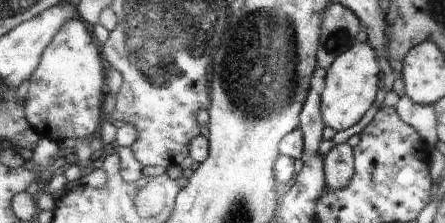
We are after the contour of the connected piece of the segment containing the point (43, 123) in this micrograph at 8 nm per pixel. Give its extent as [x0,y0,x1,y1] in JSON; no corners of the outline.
[25,17,103,147]

